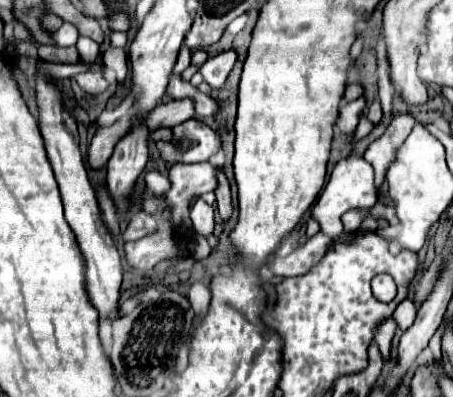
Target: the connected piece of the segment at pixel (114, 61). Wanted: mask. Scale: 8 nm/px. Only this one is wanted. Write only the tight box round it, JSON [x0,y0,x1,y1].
[102,46,129,84]

